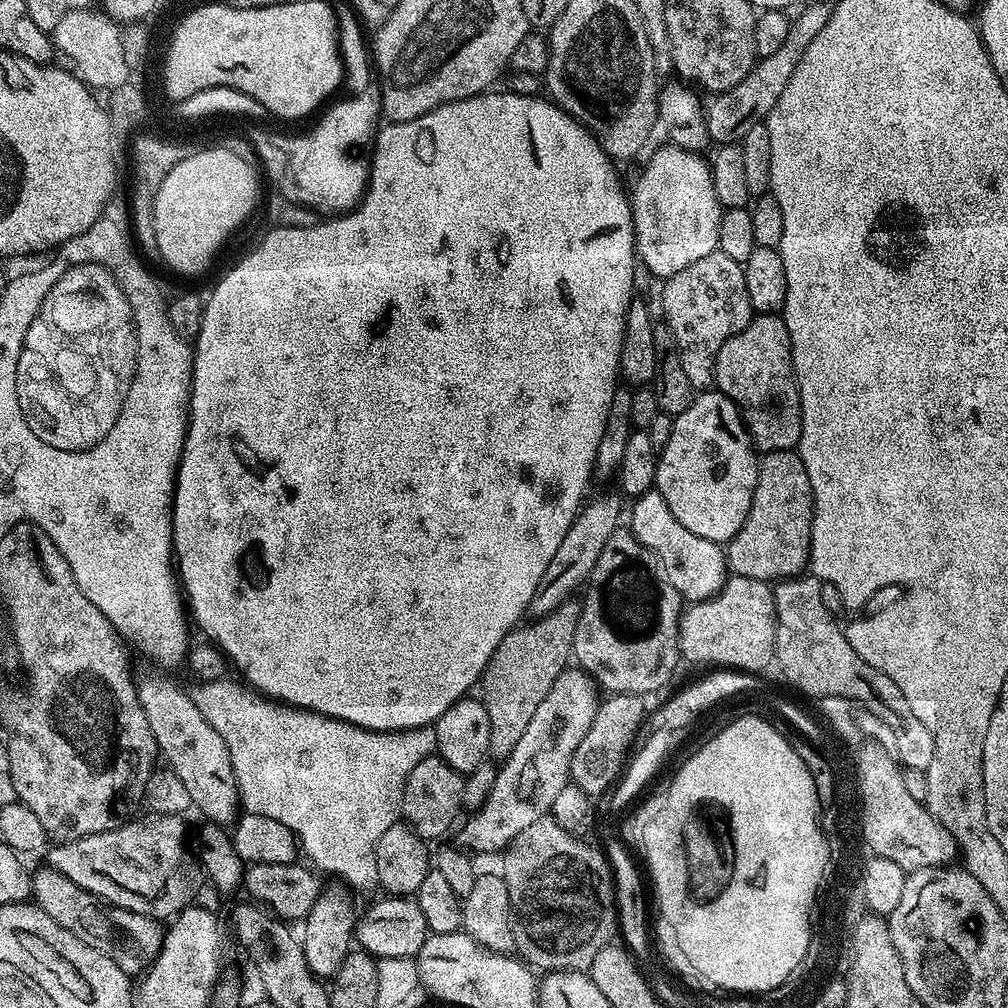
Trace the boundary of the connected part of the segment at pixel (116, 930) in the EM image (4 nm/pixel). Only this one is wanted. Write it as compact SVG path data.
M42 868L40 873L32 876L32 891L38 907L50 914L58 926L70 930L79 940L86 942L86 946L94 946L94 950L106 954L106 958L110 958L110 962L114 962L114 966L121 968L127 976L139 977L160 952L165 933L161 921L107 904L81 886L76 886L58 869Z

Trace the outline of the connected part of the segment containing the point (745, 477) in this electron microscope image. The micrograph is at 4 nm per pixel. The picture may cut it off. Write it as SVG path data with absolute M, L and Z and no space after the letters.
M719 390L701 391L693 399L690 407L682 415L673 419L670 438L666 442L666 446L659 449L656 461L655 491L660 492L662 498L666 498L666 506L670 506L670 514L674 514L674 518L678 518L678 522L682 522L682 526L686 526L686 530L690 530L690 534L698 534L698 538L710 538L716 544L724 546L727 545L729 540L734 538L734 534L738 534L742 522L746 522L746 514L750 514L750 502L754 498L754 486L757 482L758 452L748 436L748 430L744 426L744 418L740 409L736 407L736 403L729 396L723 396Z

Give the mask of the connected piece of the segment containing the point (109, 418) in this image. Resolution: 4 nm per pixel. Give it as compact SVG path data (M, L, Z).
M76 264L74 267L68 268L66 274L62 274L62 278L58 282L54 282L54 286L46 294L34 322L30 322L30 330L26 330L22 354L16 360L18 406L30 426L30 430L34 430L34 434L38 434L38 438L44 445L67 452L85 452L86 449L93 448L95 444L102 442L102 438L106 438L106 434L110 434L110 430L114 430L114 422L118 422L118 414L122 410L124 399L132 385L132 373L135 370L136 326L132 323L132 311L118 282L110 274L110 270L102 267L101 264Z

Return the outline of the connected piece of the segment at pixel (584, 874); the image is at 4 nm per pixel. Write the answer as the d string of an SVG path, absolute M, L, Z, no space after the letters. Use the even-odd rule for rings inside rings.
M549 814L543 816L533 825L528 826L526 830L515 838L505 848L502 859L502 869L500 875L506 882L507 893L510 894L511 908L512 908L512 933L514 934L514 950L515 953L524 962L535 969L542 969L542 972L581 972L591 969L593 960L599 950L604 949L610 944L618 932L618 919L617 919L617 903L615 893L615 877L613 875L612 867L605 857L605 853L598 847L598 849L590 846L589 841L581 837L570 834L559 826L555 819Z

